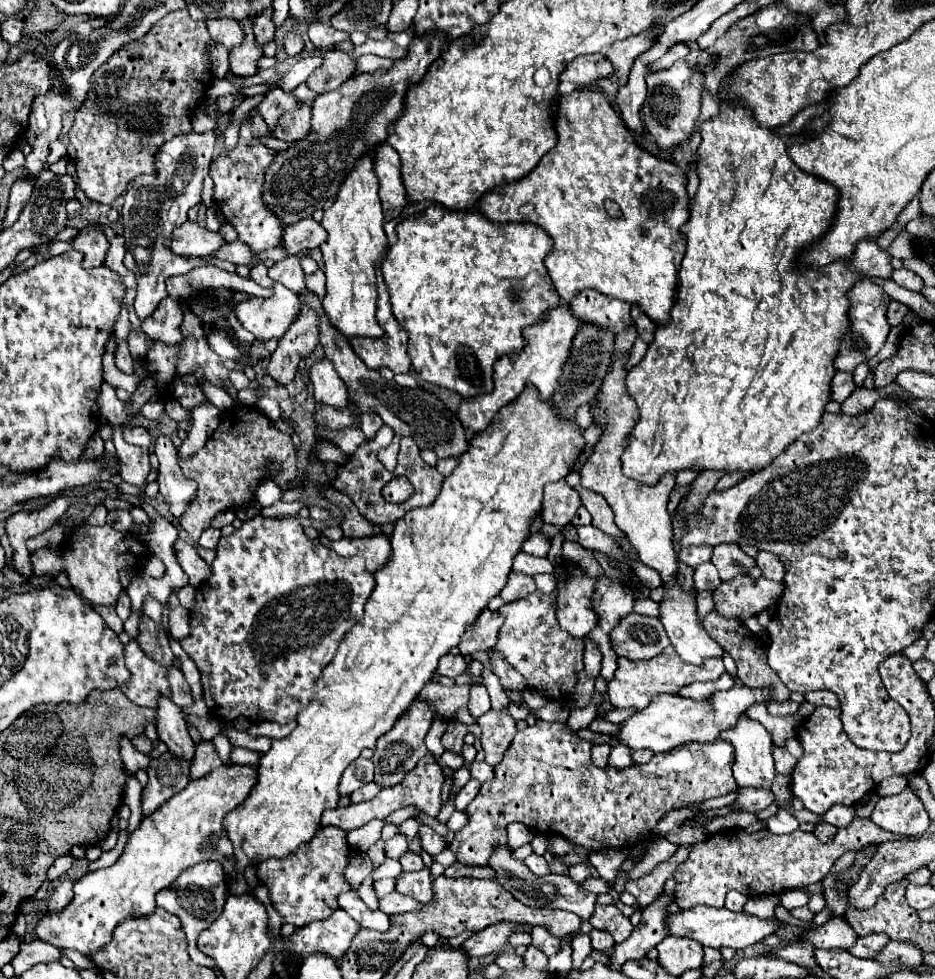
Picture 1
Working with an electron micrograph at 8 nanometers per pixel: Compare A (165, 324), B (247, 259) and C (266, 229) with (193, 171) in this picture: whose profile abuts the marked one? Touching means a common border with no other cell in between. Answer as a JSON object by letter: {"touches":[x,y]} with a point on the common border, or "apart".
{"A":{"touches":[155,309]},"B":{"touches":[223,259]},"C":{"touches":[209,168]}}

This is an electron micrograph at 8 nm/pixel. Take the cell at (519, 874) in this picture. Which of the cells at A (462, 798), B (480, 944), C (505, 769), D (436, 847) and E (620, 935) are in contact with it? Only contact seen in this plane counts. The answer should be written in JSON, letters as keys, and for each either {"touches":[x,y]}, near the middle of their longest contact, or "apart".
{"A":"apart","B":"apart","C":{"touches":[493,851]},"D":"apart","E":{"touches":[592,911]}}

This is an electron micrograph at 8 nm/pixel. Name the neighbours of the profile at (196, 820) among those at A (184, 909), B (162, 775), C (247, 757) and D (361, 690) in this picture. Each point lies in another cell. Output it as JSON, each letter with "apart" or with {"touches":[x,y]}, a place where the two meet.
{"A":{"touches":[186,869]},"B":{"touches":[168,799]},"C":{"touches":[244,764]},"D":{"touches":[225,830]}}

